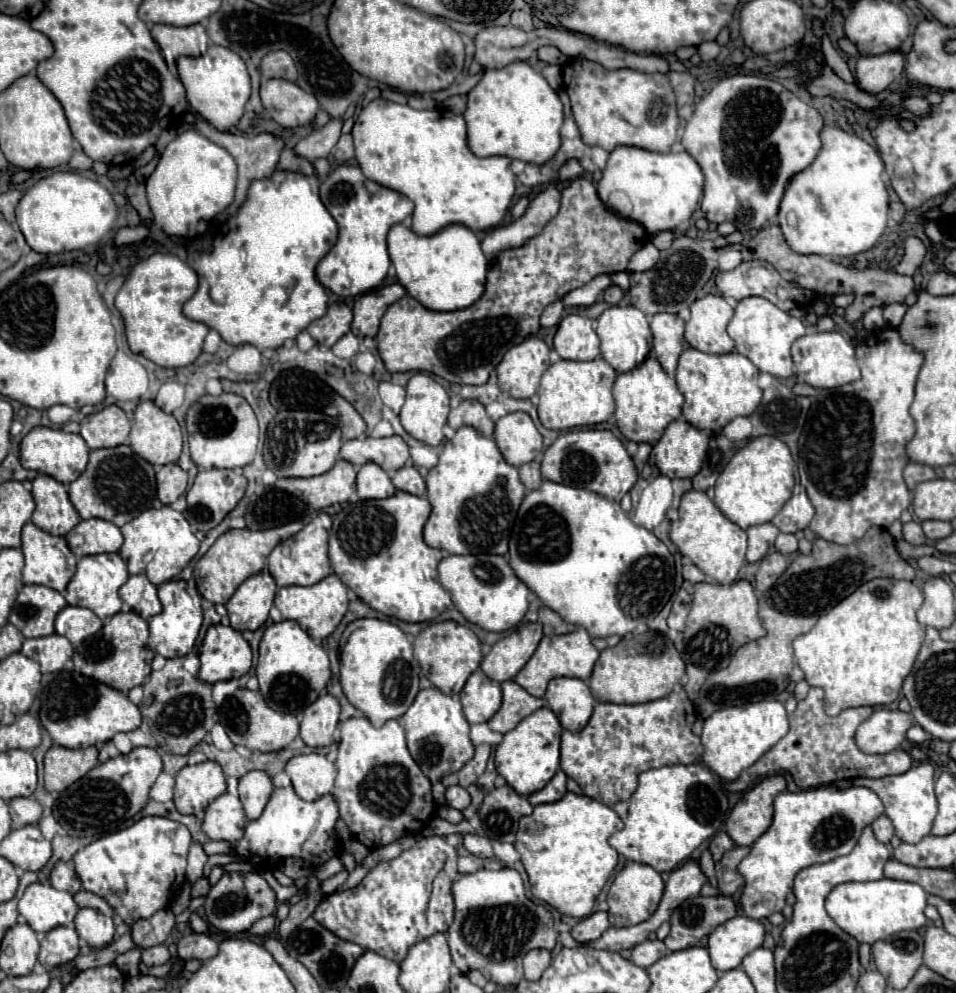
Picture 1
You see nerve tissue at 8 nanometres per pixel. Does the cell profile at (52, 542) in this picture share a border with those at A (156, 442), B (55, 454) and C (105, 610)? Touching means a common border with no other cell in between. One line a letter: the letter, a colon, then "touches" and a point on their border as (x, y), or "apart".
A: apart
B: apart
C: touches (72, 575)

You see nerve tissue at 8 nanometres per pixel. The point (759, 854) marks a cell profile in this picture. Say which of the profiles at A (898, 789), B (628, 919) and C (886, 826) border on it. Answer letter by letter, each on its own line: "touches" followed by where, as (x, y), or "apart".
A: touches (872, 792)
B: apart
C: touches (875, 818)

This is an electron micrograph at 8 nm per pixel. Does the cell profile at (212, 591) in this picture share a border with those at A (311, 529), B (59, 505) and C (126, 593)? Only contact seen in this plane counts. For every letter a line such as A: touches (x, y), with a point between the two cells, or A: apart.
A: touches (281, 542)
B: apart
C: apart

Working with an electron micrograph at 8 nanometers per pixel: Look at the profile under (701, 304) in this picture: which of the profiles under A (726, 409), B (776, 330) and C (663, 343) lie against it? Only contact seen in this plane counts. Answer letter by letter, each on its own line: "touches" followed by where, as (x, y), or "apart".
A: touches (698, 349)
B: touches (728, 323)
C: touches (683, 333)

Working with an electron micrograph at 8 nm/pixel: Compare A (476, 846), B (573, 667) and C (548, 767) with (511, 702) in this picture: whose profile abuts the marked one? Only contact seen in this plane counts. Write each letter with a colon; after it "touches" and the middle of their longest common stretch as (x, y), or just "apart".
A: apart
B: touches (527, 690)
C: touches (524, 718)

